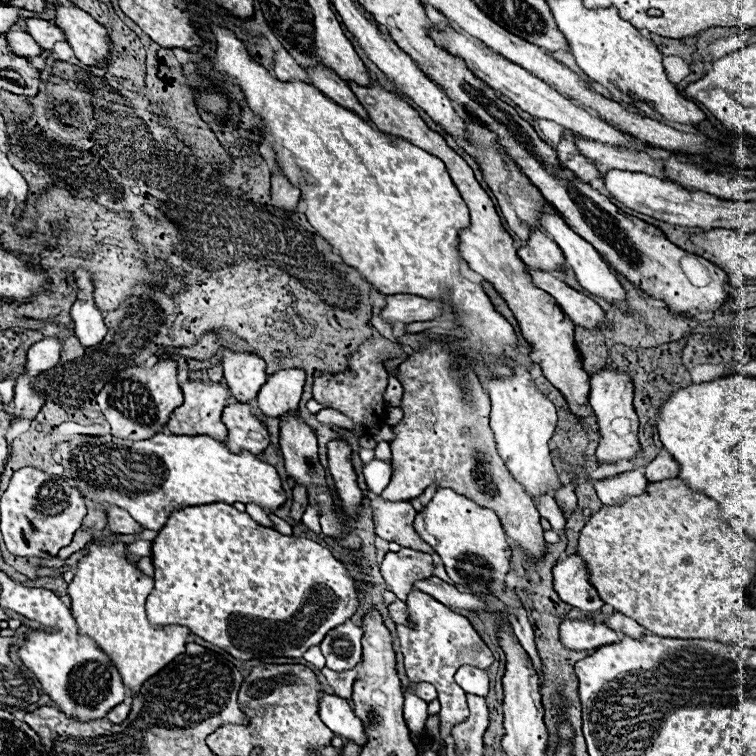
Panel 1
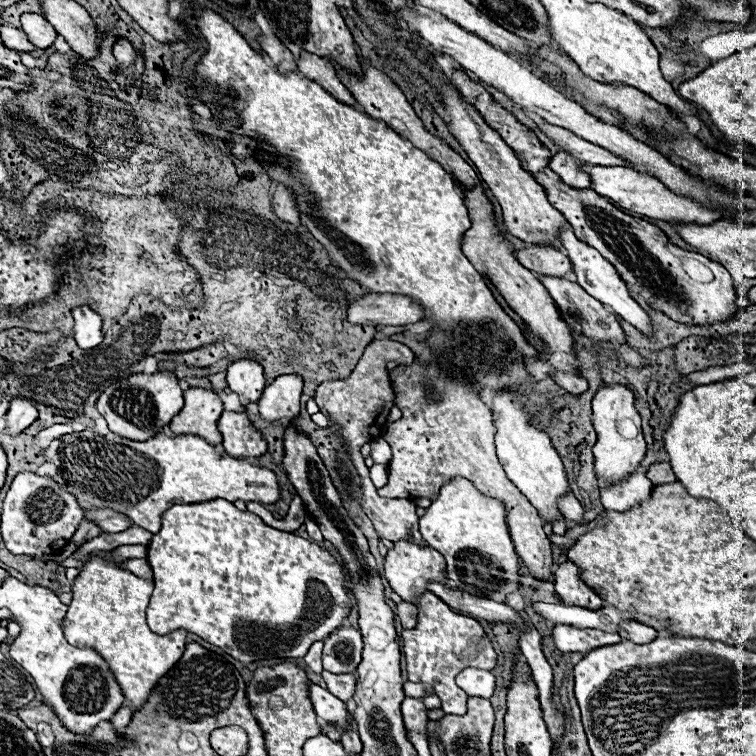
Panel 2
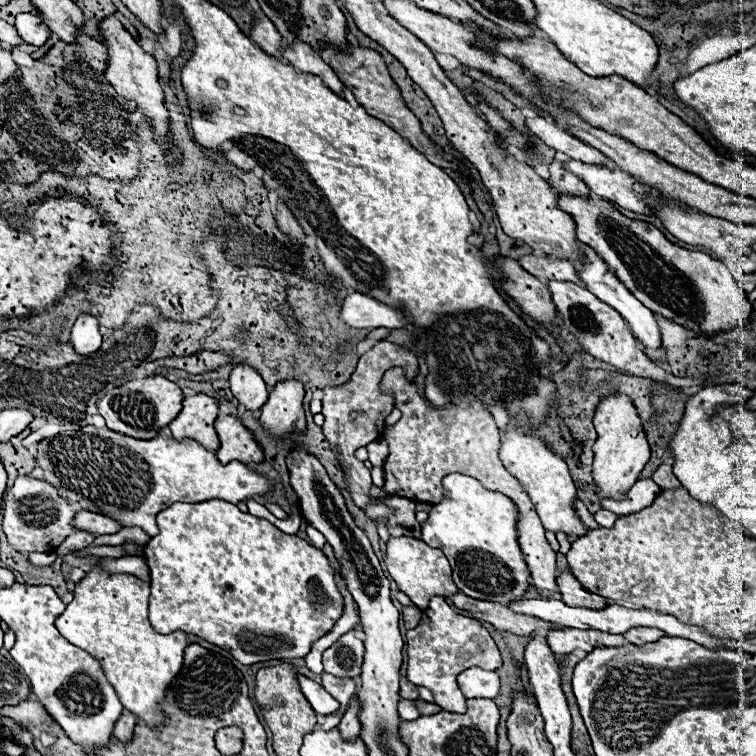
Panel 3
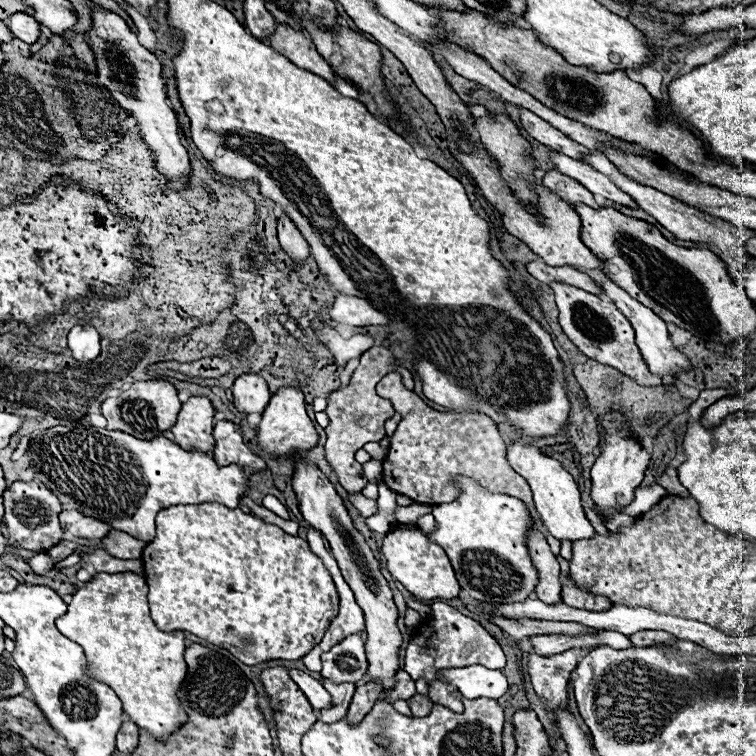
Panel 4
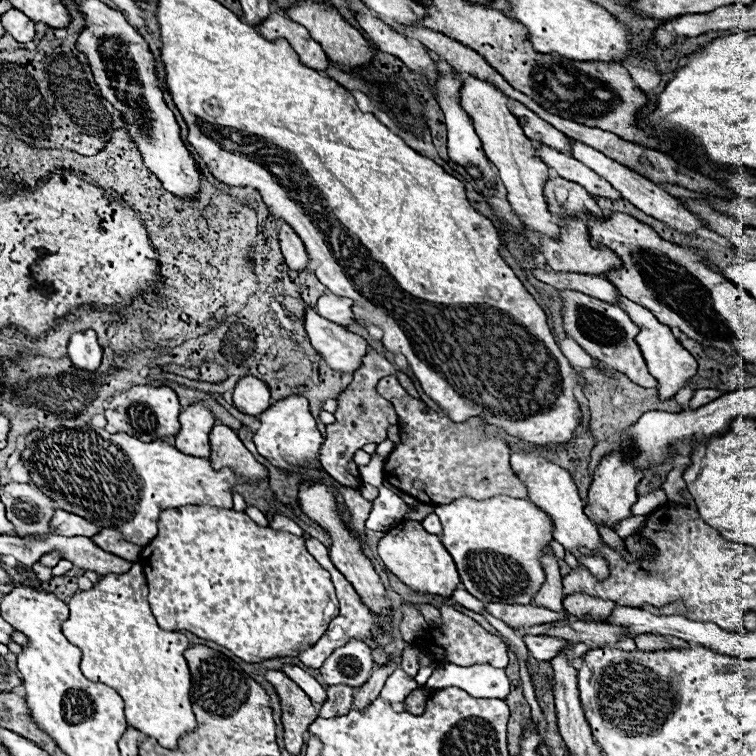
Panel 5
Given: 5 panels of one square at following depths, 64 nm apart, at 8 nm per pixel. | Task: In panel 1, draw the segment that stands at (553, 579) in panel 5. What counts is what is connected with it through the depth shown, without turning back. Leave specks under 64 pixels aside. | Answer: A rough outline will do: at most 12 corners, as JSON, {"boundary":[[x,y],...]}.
{"boundary":[[424,342],[398,366],[404,418],[380,496],[430,484],[494,508],[530,560],[538,508],[512,480],[468,362]]}

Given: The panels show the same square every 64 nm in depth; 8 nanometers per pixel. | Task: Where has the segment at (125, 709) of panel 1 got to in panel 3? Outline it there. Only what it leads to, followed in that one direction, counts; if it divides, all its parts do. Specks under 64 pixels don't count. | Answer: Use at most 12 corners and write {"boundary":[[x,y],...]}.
{"boundary":[[122,712],[114,728],[114,738],[128,744],[134,736],[136,720]]}

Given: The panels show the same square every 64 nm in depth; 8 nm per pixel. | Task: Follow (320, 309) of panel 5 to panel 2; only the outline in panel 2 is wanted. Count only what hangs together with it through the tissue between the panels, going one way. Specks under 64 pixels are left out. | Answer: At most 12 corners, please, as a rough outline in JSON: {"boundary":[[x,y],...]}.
{"boundary":[[366,294],[348,306],[348,322],[406,326],[422,308],[408,296]]}

